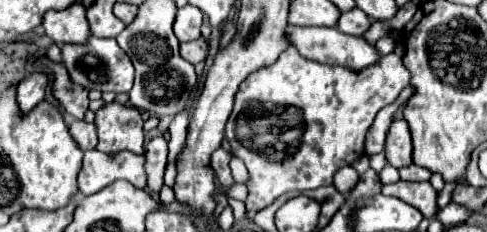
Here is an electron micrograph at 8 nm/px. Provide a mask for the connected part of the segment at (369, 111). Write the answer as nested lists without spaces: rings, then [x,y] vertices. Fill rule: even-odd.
[[[289,45],[289,49],[285,49],[285,53],[281,53],[281,57],[275,61],[275,65],[267,65],[267,67],[261,67],[257,69],[255,73],[251,73],[243,83],[241,83],[241,89],[235,97],[235,107],[233,107],[233,113],[227,121],[227,129],[225,129],[225,137],[229,139],[231,147],[233,147],[233,155],[241,157],[251,179],[247,183],[249,187],[249,197],[245,201],[247,205],[247,211],[259,211],[267,205],[271,205],[279,195],[283,193],[291,193],[291,191],[309,191],[309,189],[317,189],[317,187],[323,187],[323,185],[331,185],[333,183],[333,175],[337,169],[345,167],[345,165],[353,165],[353,161],[365,153],[363,149],[363,143],[365,143],[365,135],[367,135],[367,129],[371,127],[375,115],[379,113],[379,109],[383,109],[385,105],[393,103],[397,99],[397,95],[401,93],[403,87],[409,85],[409,71],[405,69],[401,57],[397,53],[391,53],[391,55],[385,55],[377,65],[369,67],[369,69],[363,69],[361,73],[353,73],[353,71],[347,71],[343,67],[329,67],[329,65],[321,65],[317,61],[309,61],[305,57],[301,57],[295,49],[295,45]]]

